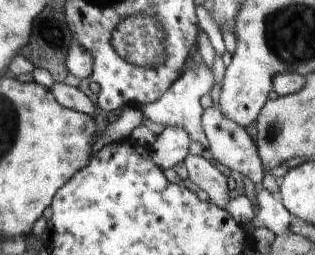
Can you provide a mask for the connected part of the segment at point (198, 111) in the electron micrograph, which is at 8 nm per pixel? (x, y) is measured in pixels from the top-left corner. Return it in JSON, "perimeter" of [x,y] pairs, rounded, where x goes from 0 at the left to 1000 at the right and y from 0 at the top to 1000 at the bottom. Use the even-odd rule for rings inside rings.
{"perimeter":[[[638,243],[619,271],[587,275],[495,400],[460,412],[448,424],[448,439],[460,463],[492,486],[581,502],[606,549],[635,561],[648,580],[663,580],[673,573],[673,557],[641,490],[641,459],[654,431],[638,412],[638,384],[648,373],[663,373],[676,337],[679,294],[673,275],[657,267],[648,243]]]}

